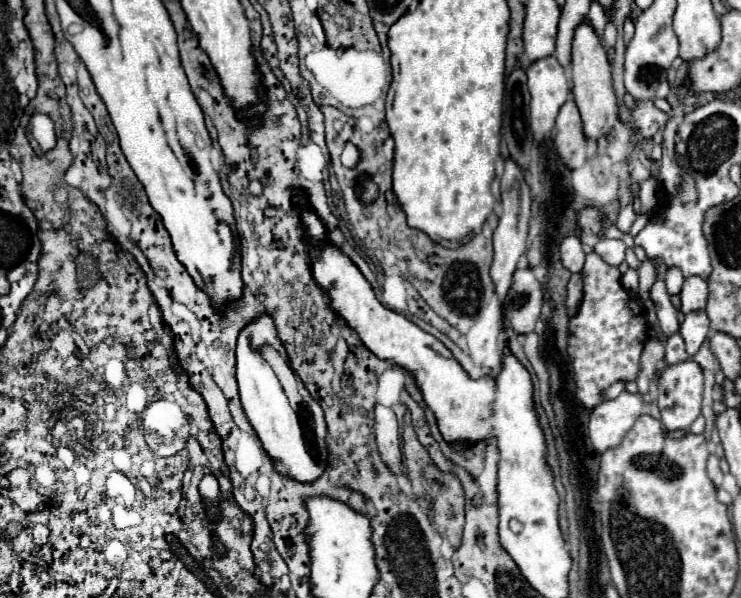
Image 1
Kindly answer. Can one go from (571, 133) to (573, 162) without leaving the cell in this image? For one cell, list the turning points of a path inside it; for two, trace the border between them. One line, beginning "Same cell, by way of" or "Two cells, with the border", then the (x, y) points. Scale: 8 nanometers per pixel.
Same cell, by way of (579, 156)

